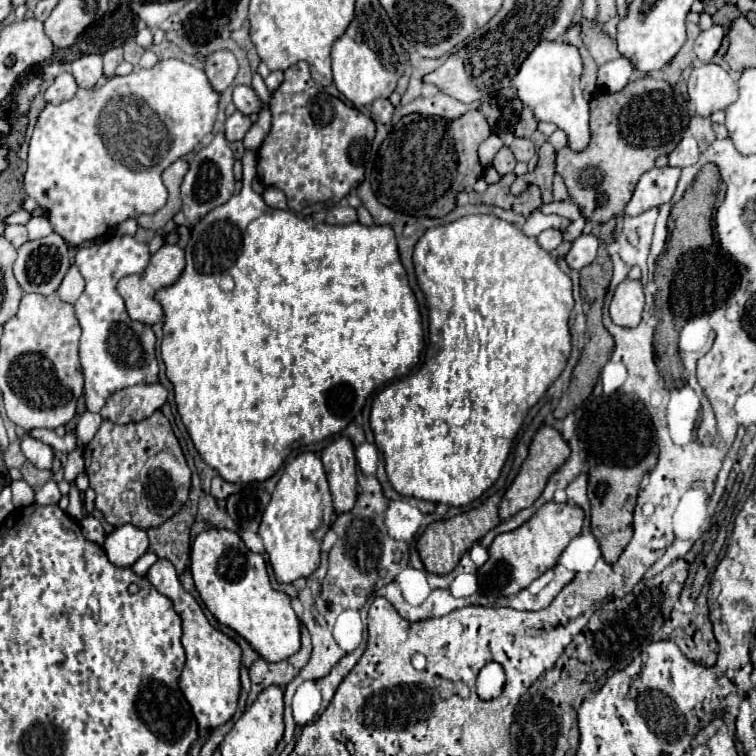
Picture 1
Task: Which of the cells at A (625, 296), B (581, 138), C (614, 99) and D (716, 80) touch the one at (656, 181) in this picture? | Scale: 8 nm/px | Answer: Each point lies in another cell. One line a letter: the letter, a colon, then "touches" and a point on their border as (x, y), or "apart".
A: apart
B: apart
C: touches (635, 187)
D: apart

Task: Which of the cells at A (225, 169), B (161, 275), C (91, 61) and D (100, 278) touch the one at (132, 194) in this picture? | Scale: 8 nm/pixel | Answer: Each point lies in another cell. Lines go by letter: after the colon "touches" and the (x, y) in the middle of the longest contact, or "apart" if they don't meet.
A: touches (195, 149)
B: apart
C: touches (87, 88)
D: touches (90, 242)

